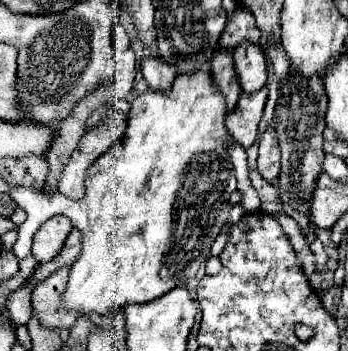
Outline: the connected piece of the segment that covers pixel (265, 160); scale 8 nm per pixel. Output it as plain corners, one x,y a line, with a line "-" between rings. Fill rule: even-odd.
275,120
269,122
269,128
259,140
259,158
257,158
257,172
265,182
271,186
277,184
279,178
279,144
275,136

